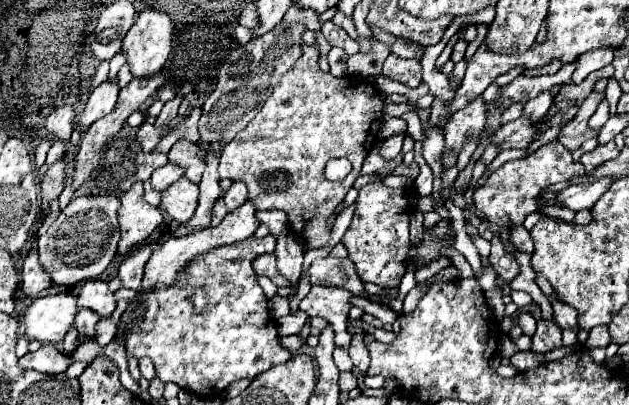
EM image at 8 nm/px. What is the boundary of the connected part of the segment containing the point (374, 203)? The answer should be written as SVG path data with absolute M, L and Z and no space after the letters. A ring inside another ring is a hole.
M374 181L360 189L354 205L356 211L352 223L346 235L342 237L350 261L356 265L362 281L370 281L380 287L398 285L400 275L406 271L404 259L410 245L410 237L408 237L410 219L406 219L408 215L404 215L410 211L408 193L404 189L390 189L382 181Z

